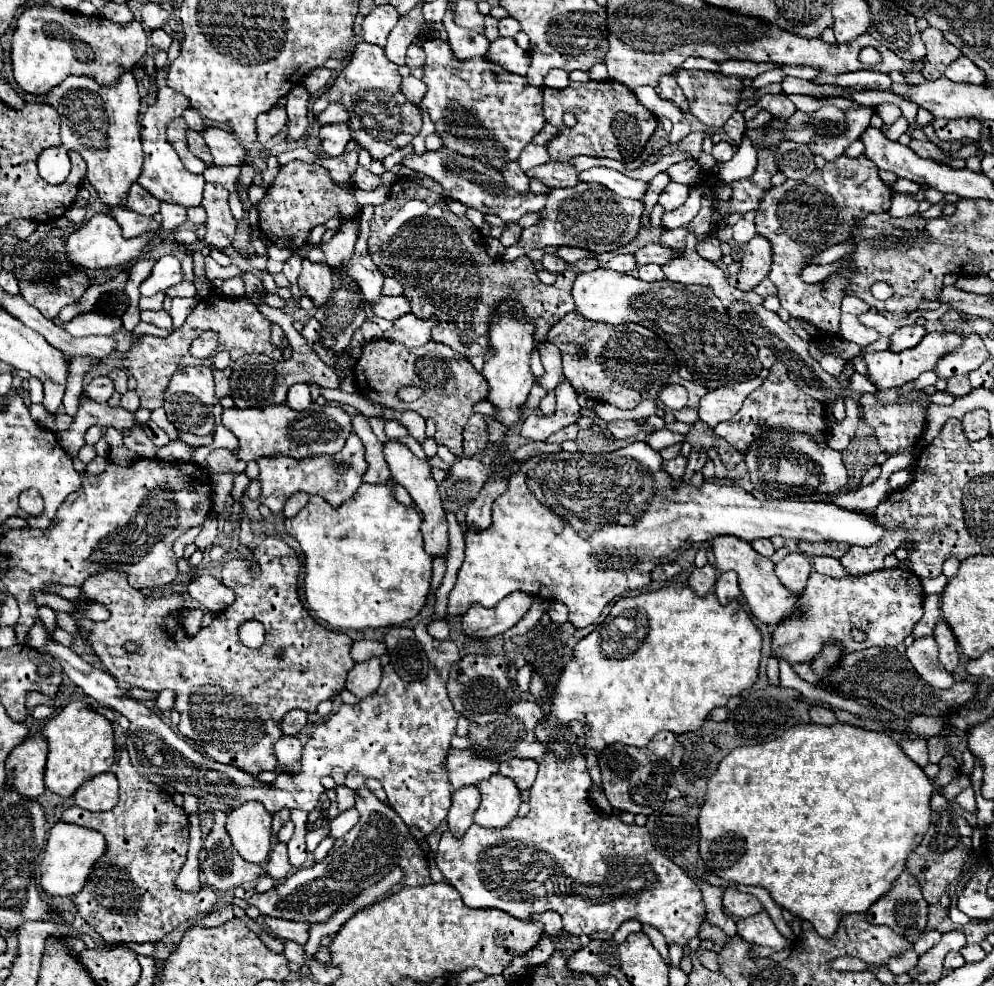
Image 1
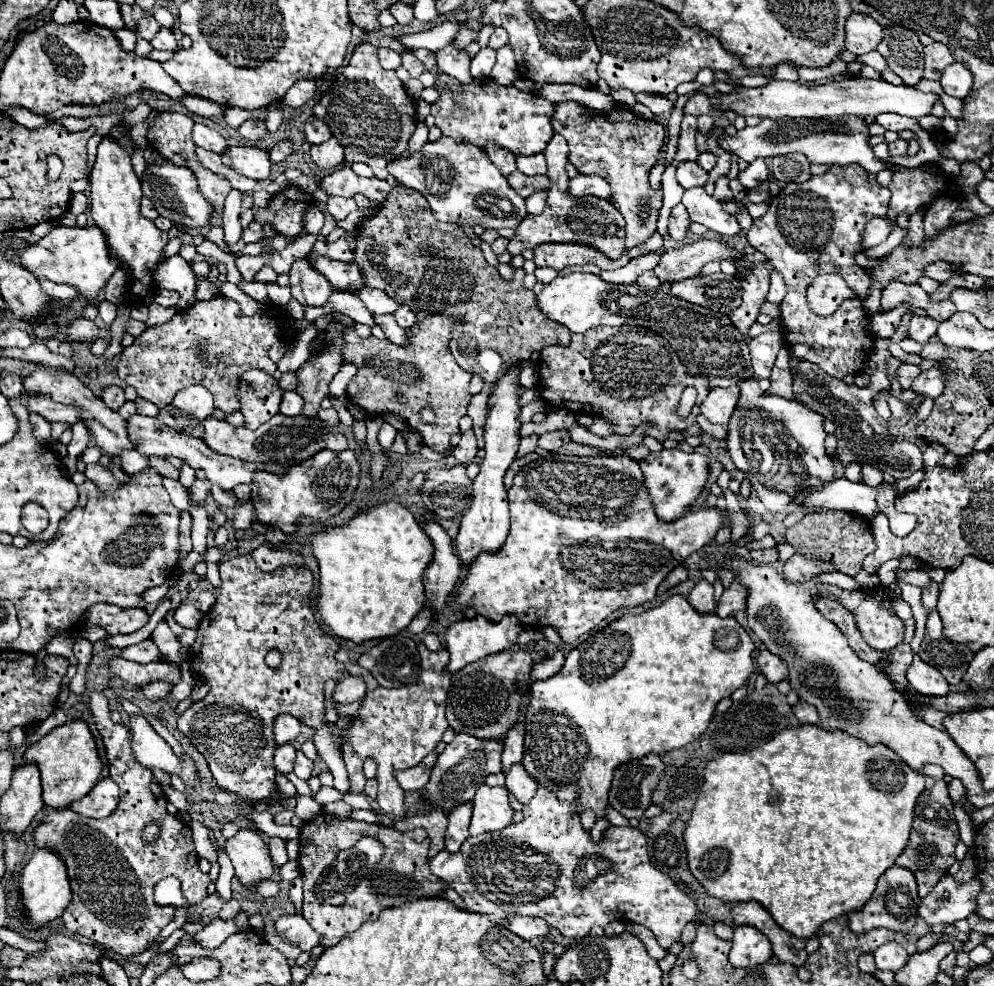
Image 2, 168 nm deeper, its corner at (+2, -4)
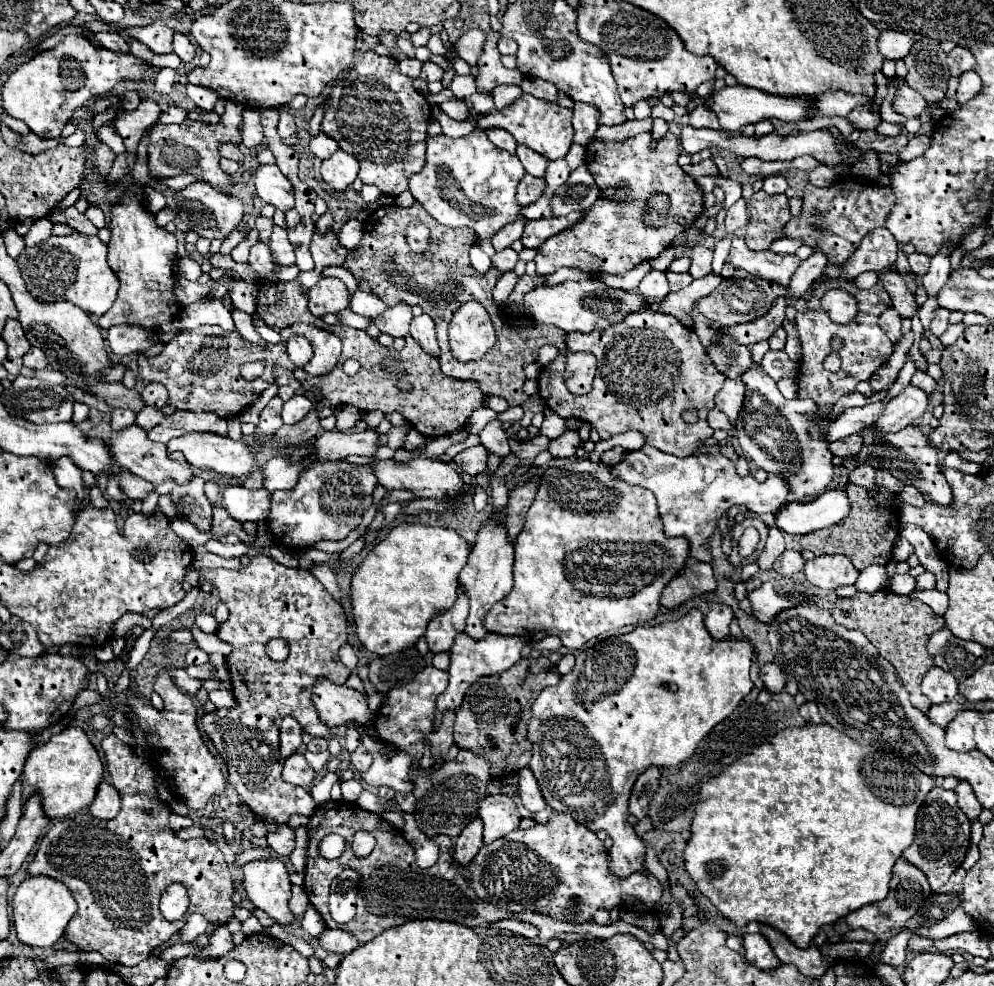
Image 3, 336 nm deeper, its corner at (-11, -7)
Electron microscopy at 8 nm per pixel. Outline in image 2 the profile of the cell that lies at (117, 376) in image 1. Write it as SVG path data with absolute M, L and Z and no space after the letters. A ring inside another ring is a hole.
M109 385L109 387L105 387L105 389L103 389L101 401L103 401L109 409L117 411L117 409L125 403L125 393L123 393L123 389L121 389L121 387L117 387L117 385Z

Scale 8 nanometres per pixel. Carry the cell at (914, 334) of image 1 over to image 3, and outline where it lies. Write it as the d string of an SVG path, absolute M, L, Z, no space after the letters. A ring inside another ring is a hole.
M938 308L938 310L934 312L932 322L930 322L930 330L932 330L934 336L940 338L940 336L946 332L946 328L948 328L948 316L950 316L950 312L946 312L944 308Z

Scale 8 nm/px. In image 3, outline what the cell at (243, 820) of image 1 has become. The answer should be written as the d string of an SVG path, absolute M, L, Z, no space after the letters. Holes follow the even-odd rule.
M268 858L244 864L242 884L250 902L264 910L276 924L288 926L294 922L294 914L288 908L292 884L286 866L280 860Z

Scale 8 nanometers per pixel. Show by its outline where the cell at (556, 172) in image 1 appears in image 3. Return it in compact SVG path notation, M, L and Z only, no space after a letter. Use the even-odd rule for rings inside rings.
M524 174L524 178L518 184L518 192L516 192L516 200L520 206L528 206L532 202L536 202L542 194L544 194L546 182L544 178L536 178L530 174Z

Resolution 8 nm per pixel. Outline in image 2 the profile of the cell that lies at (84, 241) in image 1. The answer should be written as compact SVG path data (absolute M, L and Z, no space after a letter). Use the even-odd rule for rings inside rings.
M55 227L49 235L45 235L39 243L25 247L23 255L19 255L19 261L25 269L29 269L35 277L47 277L55 283L67 283L79 289L81 295L85 295L89 301L97 297L97 291L105 287L109 277L117 271L119 261L111 255L105 233L97 227Z

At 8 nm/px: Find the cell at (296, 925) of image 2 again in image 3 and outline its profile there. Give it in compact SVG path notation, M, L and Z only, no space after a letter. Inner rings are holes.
M326 928L324 934L320 936L320 946L328 952L334 952L334 954L348 954L352 952L354 948L360 946L360 942L346 930L330 930Z

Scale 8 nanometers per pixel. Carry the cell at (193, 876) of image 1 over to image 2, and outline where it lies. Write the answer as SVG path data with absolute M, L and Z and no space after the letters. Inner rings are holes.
M173 877L159 881L159 883L155 885L155 903L159 903L159 905L173 905L173 907L175 907L175 917L173 917L173 925L175 925L175 927L163 929L161 939L157 939L157 941L163 941L163 939L167 939L175 929L179 929L181 925L185 925L185 921L187 921L189 903L187 903L187 897L183 895L181 881L179 881L179 879L173 879Z

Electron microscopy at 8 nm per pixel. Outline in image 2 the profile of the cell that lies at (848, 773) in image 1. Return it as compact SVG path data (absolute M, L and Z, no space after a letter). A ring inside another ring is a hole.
M797 725L789 727L777 737L769 739L767 743L745 751L745 753L725 753L719 759L709 761L703 773L703 787L699 791L695 809L691 819L687 821L685 829L685 845L687 845L687 861L691 873L697 881L707 889L709 895L721 901L759 901L773 919L791 935L799 939L811 939L817 935L819 927L843 913L851 913L861 909L873 895L877 887L877 879L895 865L895 859L903 853L905 845L909 843L909 833L915 815L915 803L919 795L925 791L925 775L911 769L905 761L893 753L887 745L865 745L865 741L845 733L845 731L825 731L819 725Z

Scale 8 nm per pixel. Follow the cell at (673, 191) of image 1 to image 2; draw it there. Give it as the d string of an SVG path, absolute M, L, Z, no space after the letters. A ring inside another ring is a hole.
M679 203L673 207L669 217L669 235L677 241L683 241L687 235L687 227L689 227L689 215L687 215L687 209Z

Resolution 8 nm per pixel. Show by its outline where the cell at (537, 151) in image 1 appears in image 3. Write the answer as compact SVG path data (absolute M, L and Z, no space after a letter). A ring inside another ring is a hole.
M518 144L518 146L516 146L516 156L520 158L520 162L524 164L524 168L526 168L528 174L544 176L544 172L546 172L546 164L548 164L548 160L546 160L544 156L536 154L534 150L530 150L530 148L524 146L524 144Z

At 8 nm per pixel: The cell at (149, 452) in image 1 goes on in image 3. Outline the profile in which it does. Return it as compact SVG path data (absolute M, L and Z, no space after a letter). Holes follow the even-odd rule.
M194 478L186 486L176 486L170 494L176 512L190 524L194 524L202 532L210 532L212 528L212 504L204 496L204 480Z

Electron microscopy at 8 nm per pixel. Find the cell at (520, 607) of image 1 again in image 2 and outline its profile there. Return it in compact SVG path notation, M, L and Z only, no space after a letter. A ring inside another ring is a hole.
M481 615L473 617L473 619L459 619L459 621L451 623L451 627L447 631L447 651L451 655L447 671L455 673L455 671L463 669L467 663L473 663L473 661L483 659L491 653L509 649L511 645L515 645L519 633L521 633L521 623L517 623L515 615L505 615L499 623L493 623Z

